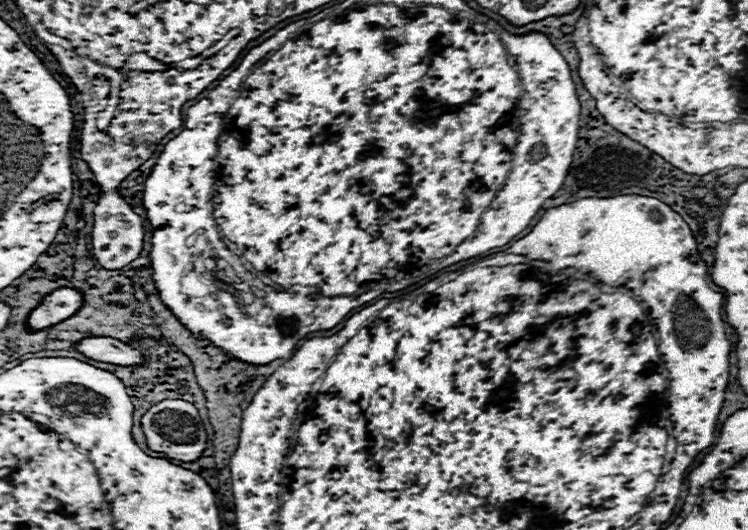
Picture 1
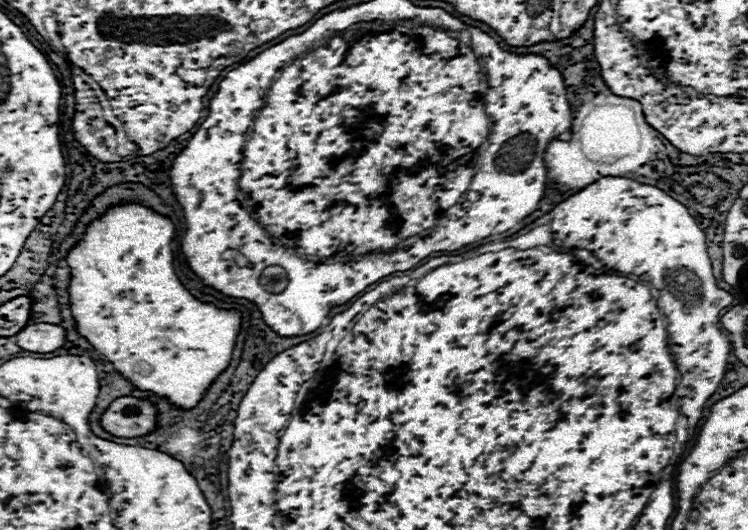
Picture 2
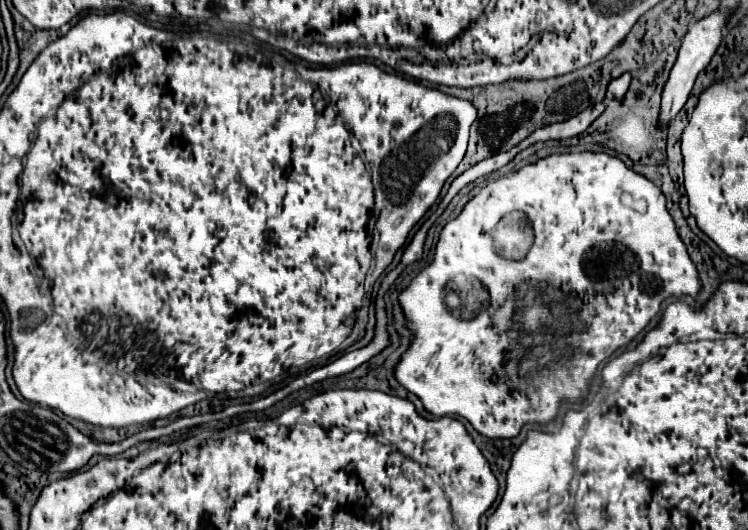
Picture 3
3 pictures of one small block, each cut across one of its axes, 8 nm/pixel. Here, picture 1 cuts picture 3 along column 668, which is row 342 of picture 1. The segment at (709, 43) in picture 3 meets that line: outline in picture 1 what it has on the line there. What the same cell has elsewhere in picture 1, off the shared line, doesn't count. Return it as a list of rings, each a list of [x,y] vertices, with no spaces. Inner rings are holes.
[[[90,336],[82,338],[76,346],[76,352],[80,352],[86,358],[98,360],[98,362],[108,362],[108,364],[120,364],[120,366],[136,366],[142,362],[142,354],[128,344],[116,340],[116,338],[106,338],[106,336]]]

